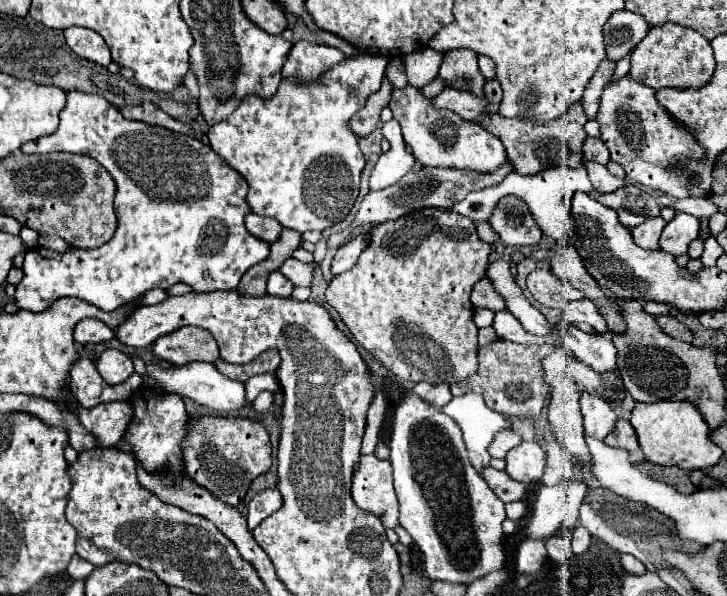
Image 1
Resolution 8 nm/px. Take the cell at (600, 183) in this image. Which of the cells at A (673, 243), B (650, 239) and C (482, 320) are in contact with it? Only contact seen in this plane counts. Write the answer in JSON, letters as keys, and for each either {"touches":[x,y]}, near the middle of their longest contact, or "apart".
{"A":"apart","B":"apart","C":"apart"}

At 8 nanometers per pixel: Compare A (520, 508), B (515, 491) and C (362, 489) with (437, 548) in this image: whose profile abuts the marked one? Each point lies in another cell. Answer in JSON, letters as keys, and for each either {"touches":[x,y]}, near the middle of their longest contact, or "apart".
{"A":{"touches":[505,510]},"B":{"touches":[491,488]},"C":{"touches":[394,490]}}

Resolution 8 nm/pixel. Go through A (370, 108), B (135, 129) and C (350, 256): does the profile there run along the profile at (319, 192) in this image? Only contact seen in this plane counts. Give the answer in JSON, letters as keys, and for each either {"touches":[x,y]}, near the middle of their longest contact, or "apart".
{"A":{"touches":[362,107]},"B":{"touches":[245,181]},"C":"apart"}

